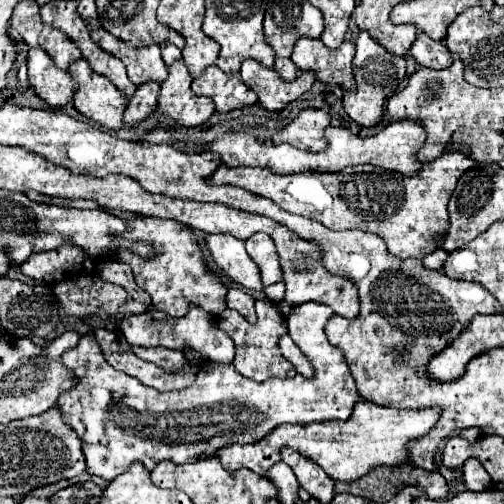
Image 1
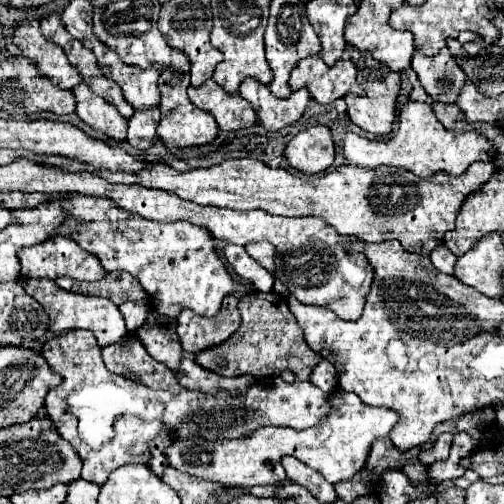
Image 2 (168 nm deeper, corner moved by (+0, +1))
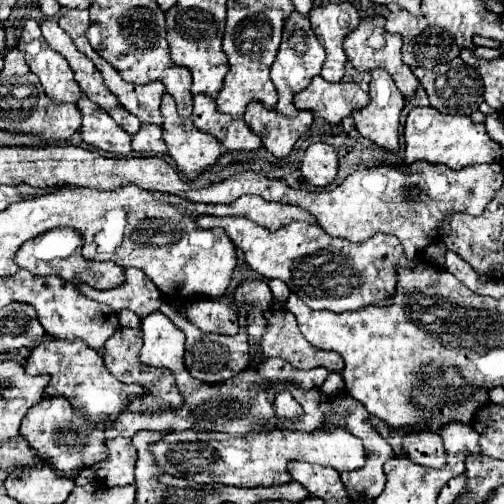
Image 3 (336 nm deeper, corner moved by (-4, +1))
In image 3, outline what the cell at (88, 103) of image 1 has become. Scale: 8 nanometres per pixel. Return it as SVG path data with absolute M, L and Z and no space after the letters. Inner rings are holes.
M82 96L78 102L78 110L82 114L80 132L86 144L120 156L128 156L132 152L132 136L124 134L124 130L120 130L120 126L116 126L116 122L112 122L112 118L108 118L108 114L104 114L94 102Z

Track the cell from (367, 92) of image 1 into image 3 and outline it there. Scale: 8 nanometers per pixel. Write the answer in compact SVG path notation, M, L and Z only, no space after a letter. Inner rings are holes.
M386 70L370 74L370 104L364 110L352 112L356 130L376 146L398 152L398 128L404 98L396 90L392 76Z

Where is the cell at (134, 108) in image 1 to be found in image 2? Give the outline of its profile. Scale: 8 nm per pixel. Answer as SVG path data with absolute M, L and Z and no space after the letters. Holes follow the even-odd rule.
M148 108L148 110L136 110L134 116L128 120L128 142L134 148L146 150L152 146L156 138L156 126L160 122L160 110Z

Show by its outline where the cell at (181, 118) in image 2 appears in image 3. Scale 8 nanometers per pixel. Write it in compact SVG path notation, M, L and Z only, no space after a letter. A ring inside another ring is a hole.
M166 94L162 98L162 116L164 116L164 142L168 146L168 154L172 156L172 160L176 162L178 170L188 178L188 180L196 180L208 166L216 164L216 160L220 158L222 150L220 150L220 144L216 144L216 138L196 130L196 126L192 126L192 120L190 118L182 118L178 112L176 112L176 102L170 94Z

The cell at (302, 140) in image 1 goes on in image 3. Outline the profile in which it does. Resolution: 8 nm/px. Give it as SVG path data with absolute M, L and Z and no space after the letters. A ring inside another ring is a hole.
M314 142L304 154L300 172L310 186L324 188L332 184L338 172L336 150L324 142Z

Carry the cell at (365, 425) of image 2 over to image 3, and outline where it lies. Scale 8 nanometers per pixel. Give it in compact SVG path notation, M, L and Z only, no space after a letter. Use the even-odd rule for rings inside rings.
M184 430L166 434L158 442L150 444L148 450L154 456L156 464L170 476L194 480L198 484L218 482L242 488L272 484L276 486L290 482L286 464L292 460L332 466L338 472L356 470L366 462L362 442L354 434L348 434L348 430L314 430L314 432L274 430L274 432L252 432L248 436Z

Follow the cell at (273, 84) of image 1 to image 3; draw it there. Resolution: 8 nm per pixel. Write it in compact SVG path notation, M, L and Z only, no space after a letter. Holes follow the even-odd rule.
M252 102L244 114L248 128L262 138L264 148L274 154L278 160L286 158L298 138L302 138L312 124L312 112L298 112L296 118L284 118L274 110L266 110Z

